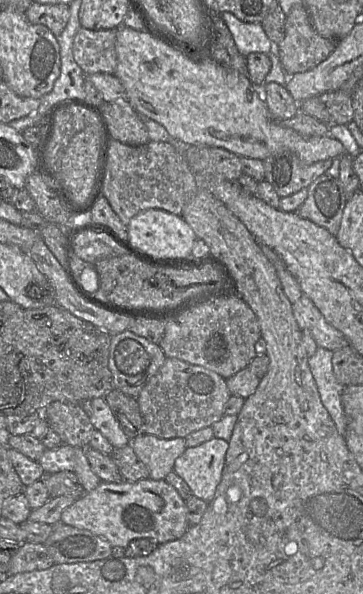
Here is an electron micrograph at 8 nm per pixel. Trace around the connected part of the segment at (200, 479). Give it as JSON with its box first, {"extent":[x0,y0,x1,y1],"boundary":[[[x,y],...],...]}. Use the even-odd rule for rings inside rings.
{"extent":[174,438,229,502],"boundary":[[[215,438],[186,448],[176,459],[174,472],[190,487],[194,496],[211,502],[222,478],[229,443]]]}

